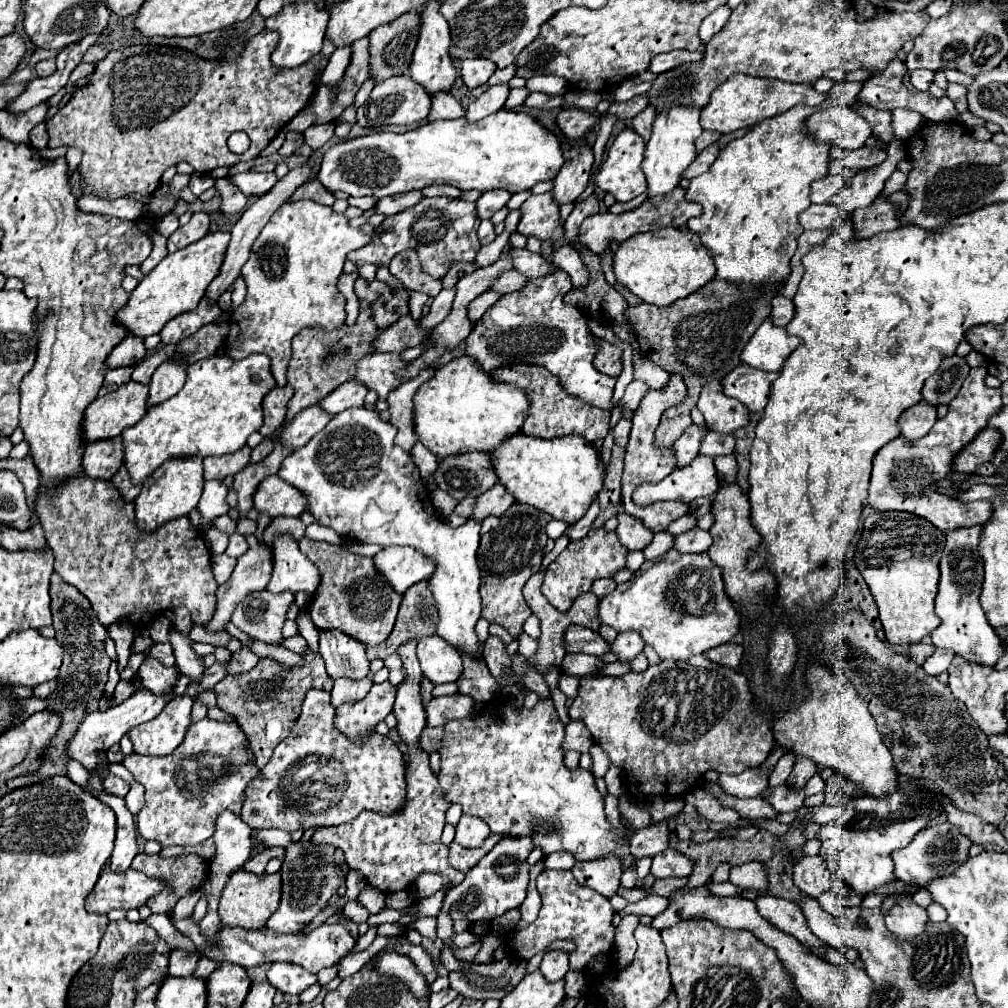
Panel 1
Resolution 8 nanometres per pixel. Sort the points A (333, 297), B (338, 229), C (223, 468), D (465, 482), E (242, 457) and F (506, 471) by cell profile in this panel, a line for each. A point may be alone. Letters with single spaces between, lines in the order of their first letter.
A B
C E
D
F

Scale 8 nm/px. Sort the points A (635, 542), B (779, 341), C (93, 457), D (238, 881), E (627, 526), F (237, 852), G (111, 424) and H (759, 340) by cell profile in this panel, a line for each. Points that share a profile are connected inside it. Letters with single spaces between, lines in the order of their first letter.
A E
B H
C
D
F
G

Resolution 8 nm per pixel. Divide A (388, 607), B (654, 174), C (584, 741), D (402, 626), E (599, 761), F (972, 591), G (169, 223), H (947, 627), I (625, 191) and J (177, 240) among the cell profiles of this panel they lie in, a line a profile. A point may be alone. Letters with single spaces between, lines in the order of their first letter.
A
B
C
D
E
F H
G
I
J

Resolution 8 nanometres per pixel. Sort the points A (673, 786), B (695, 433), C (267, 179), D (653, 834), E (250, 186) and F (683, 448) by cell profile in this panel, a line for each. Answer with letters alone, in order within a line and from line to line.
A
B F
C E
D

